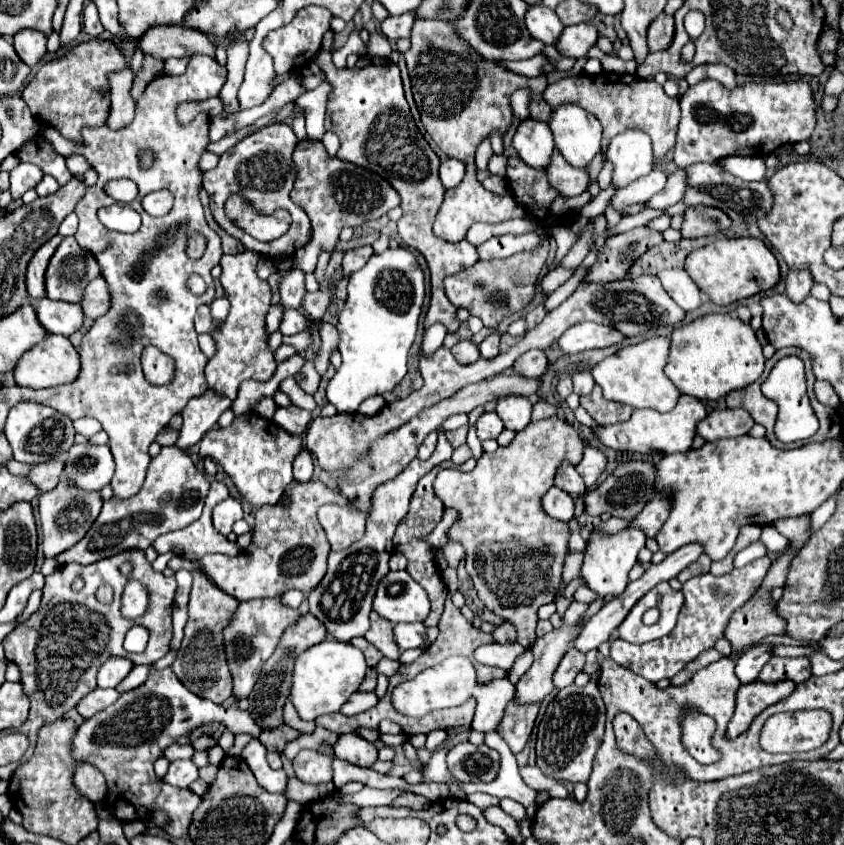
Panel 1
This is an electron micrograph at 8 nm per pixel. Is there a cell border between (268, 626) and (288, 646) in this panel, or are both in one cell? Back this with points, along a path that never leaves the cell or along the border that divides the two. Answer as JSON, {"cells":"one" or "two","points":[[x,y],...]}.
{"cells":"two","points":[[248,698],[261,674],[263,665],[275,652],[285,629],[296,623],[299,617],[308,612]]}

